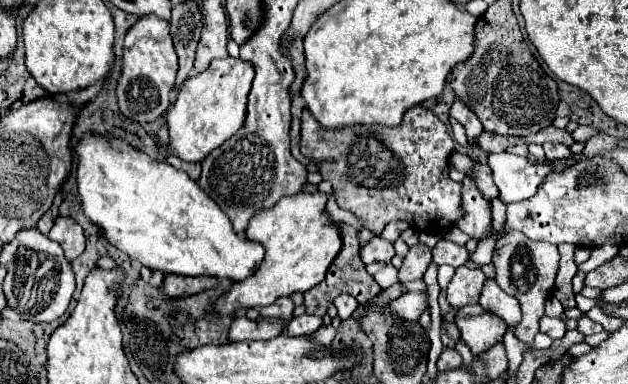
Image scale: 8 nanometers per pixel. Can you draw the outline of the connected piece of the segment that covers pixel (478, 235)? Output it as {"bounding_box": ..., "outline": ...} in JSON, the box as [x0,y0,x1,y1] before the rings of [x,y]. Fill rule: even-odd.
{"bounding_box":[456,173,492,241],"outline":[[[466,173],[462,179],[462,217],[458,219],[456,227],[472,235],[476,241],[486,239],[486,233],[492,227],[490,203],[478,191],[472,173]]]}

